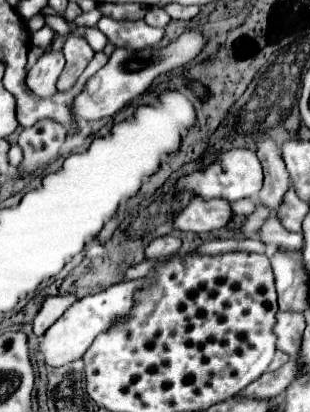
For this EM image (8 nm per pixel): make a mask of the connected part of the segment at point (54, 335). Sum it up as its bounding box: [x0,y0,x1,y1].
[38,281,144,367]

